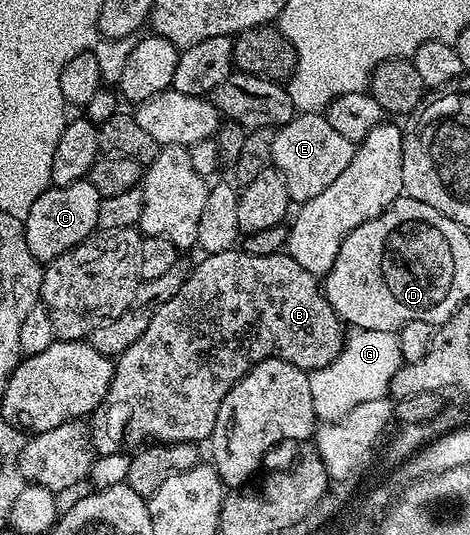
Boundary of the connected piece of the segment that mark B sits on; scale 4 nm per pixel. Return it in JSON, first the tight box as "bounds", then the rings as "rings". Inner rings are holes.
{"bounds":[88,247,344,454],"rings":[[[235,247],[228,251],[203,256],[201,259],[203,261],[199,265],[195,264],[191,268],[184,287],[180,287],[180,291],[176,291],[176,295],[172,295],[172,299],[168,299],[168,303],[164,303],[164,307],[160,307],[156,315],[152,315],[152,323],[148,323],[144,335],[140,335],[140,339],[136,339],[136,343],[132,343],[132,347],[128,347],[128,351],[124,351],[114,361],[112,383],[102,402],[95,407],[88,418],[90,443],[95,454],[134,451],[149,441],[154,443],[209,442],[212,431],[216,427],[216,411],[220,411],[220,403],[224,403],[224,395],[228,395],[228,391],[232,391],[234,384],[256,363],[275,357],[311,371],[326,367],[340,355],[344,338],[344,322],[341,317],[338,317],[332,303],[328,303],[319,278],[313,273],[304,271],[304,267],[300,267],[300,263],[296,263],[296,259],[292,259],[289,253],[283,251],[272,255],[252,255]]]}

